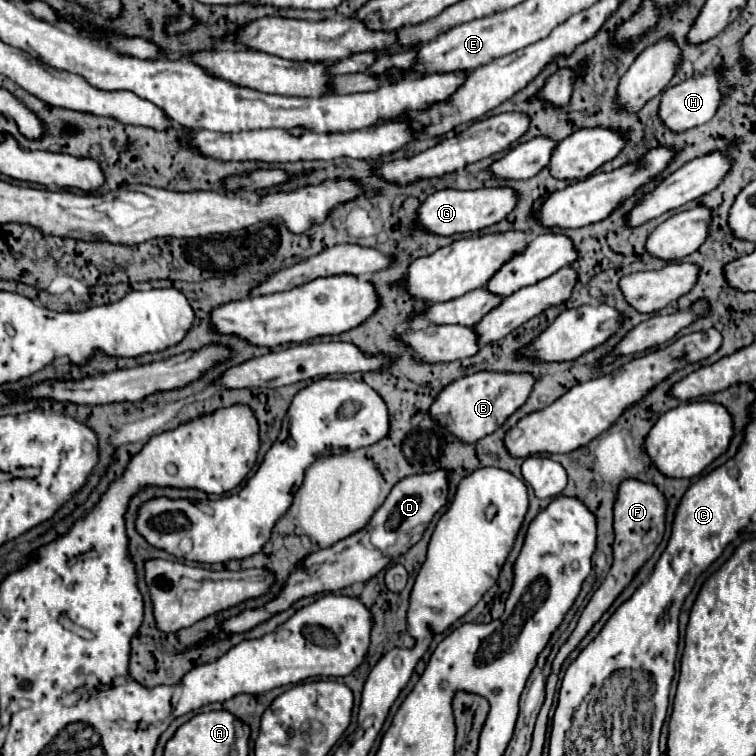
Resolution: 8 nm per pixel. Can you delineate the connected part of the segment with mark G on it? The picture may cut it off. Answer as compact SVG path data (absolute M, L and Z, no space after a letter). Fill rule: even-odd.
M480 188L480 190L440 190L430 194L416 210L416 224L438 236L452 236L464 232L478 232L500 222L506 214L514 210L518 196L512 188Z

